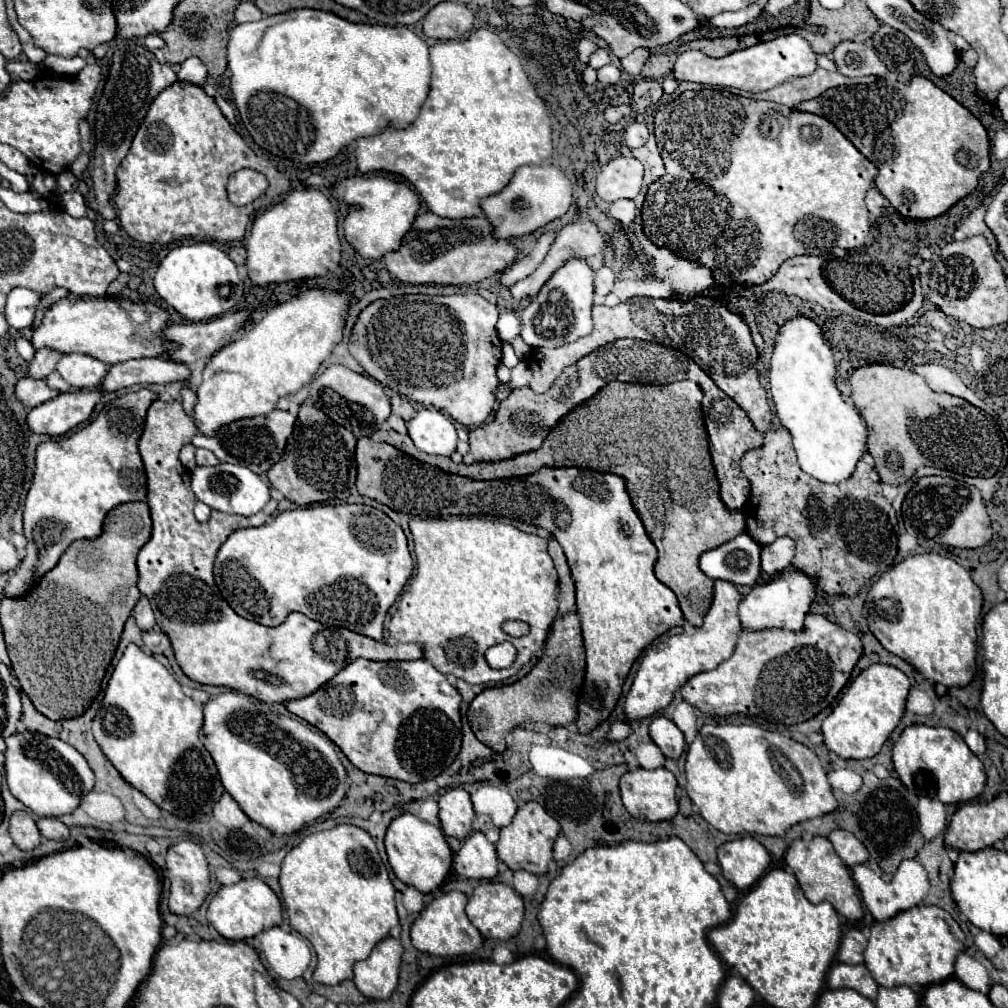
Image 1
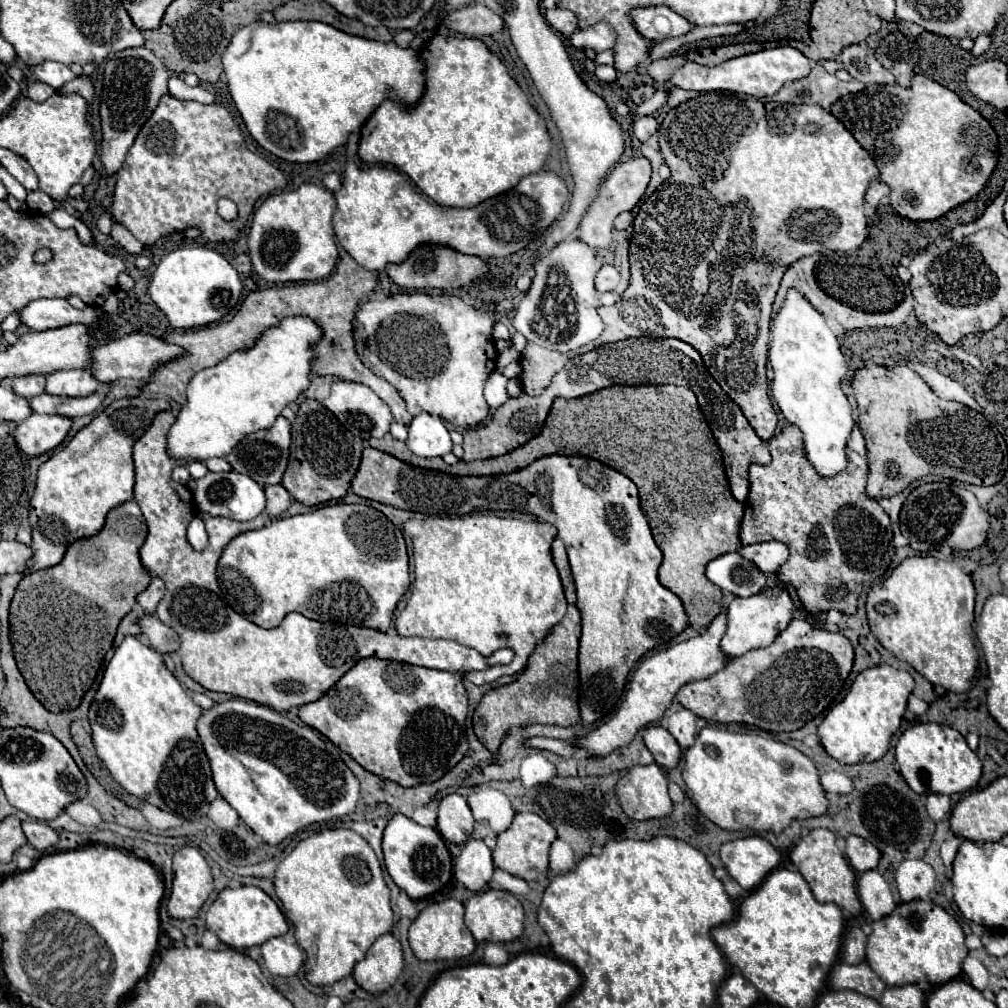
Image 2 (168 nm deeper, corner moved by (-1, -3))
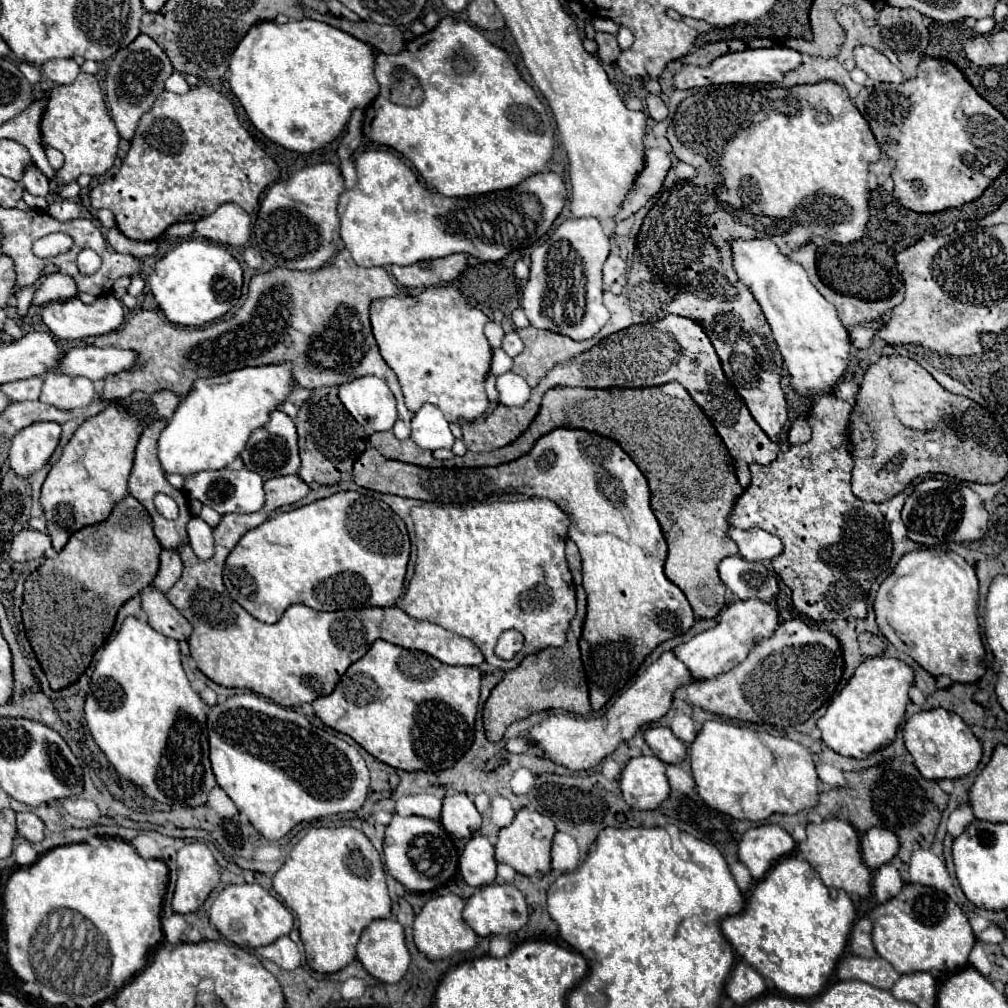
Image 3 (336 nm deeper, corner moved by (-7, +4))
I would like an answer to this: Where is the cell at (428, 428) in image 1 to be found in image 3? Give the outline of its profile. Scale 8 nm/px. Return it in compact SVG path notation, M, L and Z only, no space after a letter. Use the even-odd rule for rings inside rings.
M423 404L411 420L411 440L425 450L451 448L455 438L443 412L433 404Z

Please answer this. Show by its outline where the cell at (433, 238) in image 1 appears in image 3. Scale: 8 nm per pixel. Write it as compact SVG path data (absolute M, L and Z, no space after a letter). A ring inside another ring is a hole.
M451 254L447 258L417 262L413 266L393 266L395 280L405 288L427 288L455 280L467 264L465 254Z

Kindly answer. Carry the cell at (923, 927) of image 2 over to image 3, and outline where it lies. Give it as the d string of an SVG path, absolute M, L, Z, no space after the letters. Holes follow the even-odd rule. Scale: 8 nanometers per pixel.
M909 882L895 898L875 908L873 944L877 954L899 974L929 970L951 972L967 966L975 934L963 910L949 900L949 896L931 886Z

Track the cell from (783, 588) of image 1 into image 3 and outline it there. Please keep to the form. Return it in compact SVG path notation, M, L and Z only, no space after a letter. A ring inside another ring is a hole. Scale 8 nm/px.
M751 598L747 602L739 600L733 602L729 610L723 610L721 620L715 628L705 630L689 642L673 648L673 654L679 660L683 660L683 664L689 668L691 678L701 682L707 678L715 678L723 672L729 672L733 666L743 662L755 644L759 644L763 638L769 638L775 632L775 626L779 626L775 604L763 604L757 598Z

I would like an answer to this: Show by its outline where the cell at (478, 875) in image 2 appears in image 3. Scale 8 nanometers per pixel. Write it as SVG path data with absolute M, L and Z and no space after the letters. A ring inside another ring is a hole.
M473 834L473 838L467 842L461 854L459 872L465 884L473 888L491 884L495 880L495 868L497 868L497 860L491 842L481 834Z

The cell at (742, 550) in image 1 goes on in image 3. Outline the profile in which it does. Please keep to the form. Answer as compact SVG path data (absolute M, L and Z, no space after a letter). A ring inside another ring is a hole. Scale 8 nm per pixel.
M729 556L719 564L719 576L726 588L741 600L759 598L775 602L779 594L777 576L763 562L749 562Z

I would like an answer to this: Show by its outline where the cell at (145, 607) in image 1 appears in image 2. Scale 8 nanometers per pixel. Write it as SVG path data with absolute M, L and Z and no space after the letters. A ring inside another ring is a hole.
M155 577L155 579L151 579L149 587L137 597L137 603L143 607L145 613L153 615L155 609L157 609L157 603L161 601L161 597L163 597L163 581Z

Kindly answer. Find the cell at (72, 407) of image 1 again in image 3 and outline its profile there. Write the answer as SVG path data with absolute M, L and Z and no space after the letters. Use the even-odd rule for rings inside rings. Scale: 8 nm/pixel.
M37 422L35 426L21 430L13 438L9 450L9 464L13 472L21 478L29 478L41 470L57 448L59 436L61 426L57 422Z

